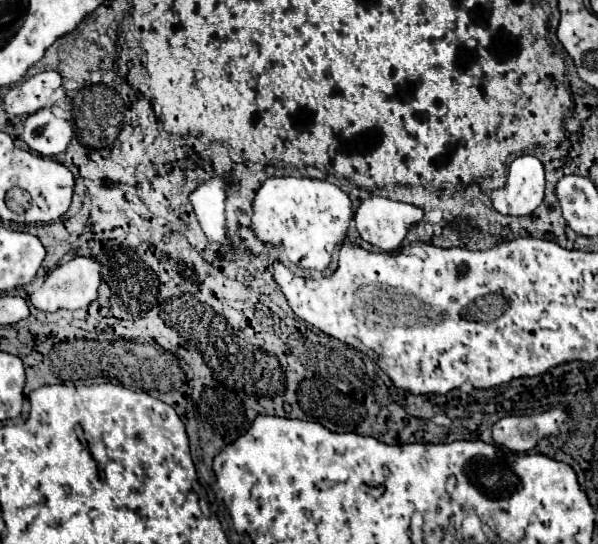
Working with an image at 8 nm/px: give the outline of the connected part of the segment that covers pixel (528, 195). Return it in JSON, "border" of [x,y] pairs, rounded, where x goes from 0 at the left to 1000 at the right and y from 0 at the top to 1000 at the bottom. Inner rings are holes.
{"border":[[[865,289],[851,307],[851,325],[841,344],[824,347],[821,373],[841,395],[888,392],[905,369],[911,351],[911,318],[898,289]]]}

